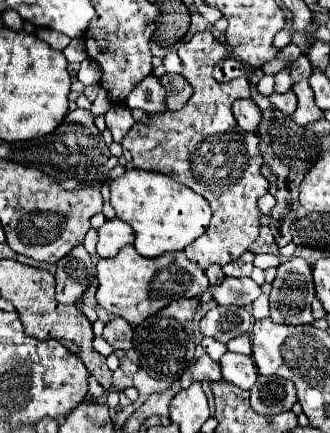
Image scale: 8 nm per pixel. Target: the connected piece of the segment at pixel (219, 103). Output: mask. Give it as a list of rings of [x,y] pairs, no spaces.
[[[197,32],[187,44],[179,46],[177,54],[183,60],[183,78],[195,90],[193,96],[179,112],[151,114],[149,124],[135,124],[121,146],[131,152],[135,168],[165,174],[209,202],[213,210],[211,226],[201,238],[189,244],[185,254],[201,268],[211,264],[225,266],[235,262],[259,236],[257,198],[269,188],[269,182],[261,174],[263,158],[259,154],[259,140],[215,136],[233,134],[237,130],[231,104],[239,98],[249,98],[251,88],[247,78],[237,78],[231,84],[217,84],[213,80],[213,66],[227,58],[227,50],[211,32]]]

